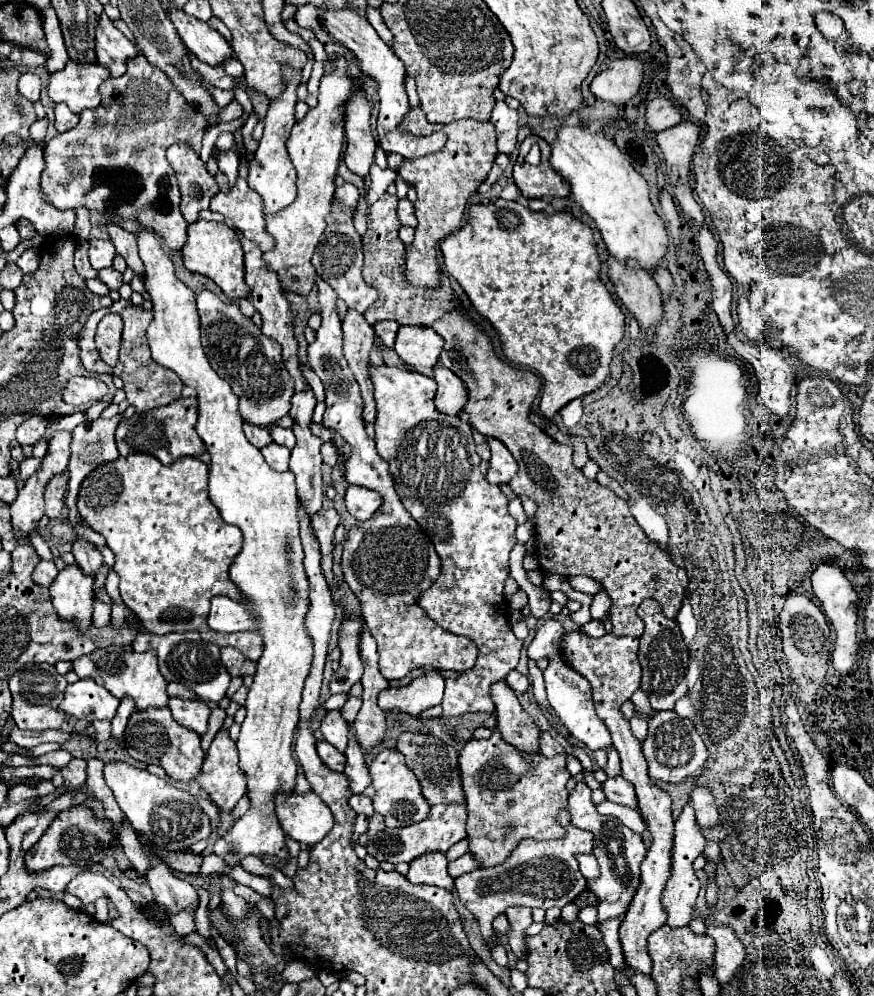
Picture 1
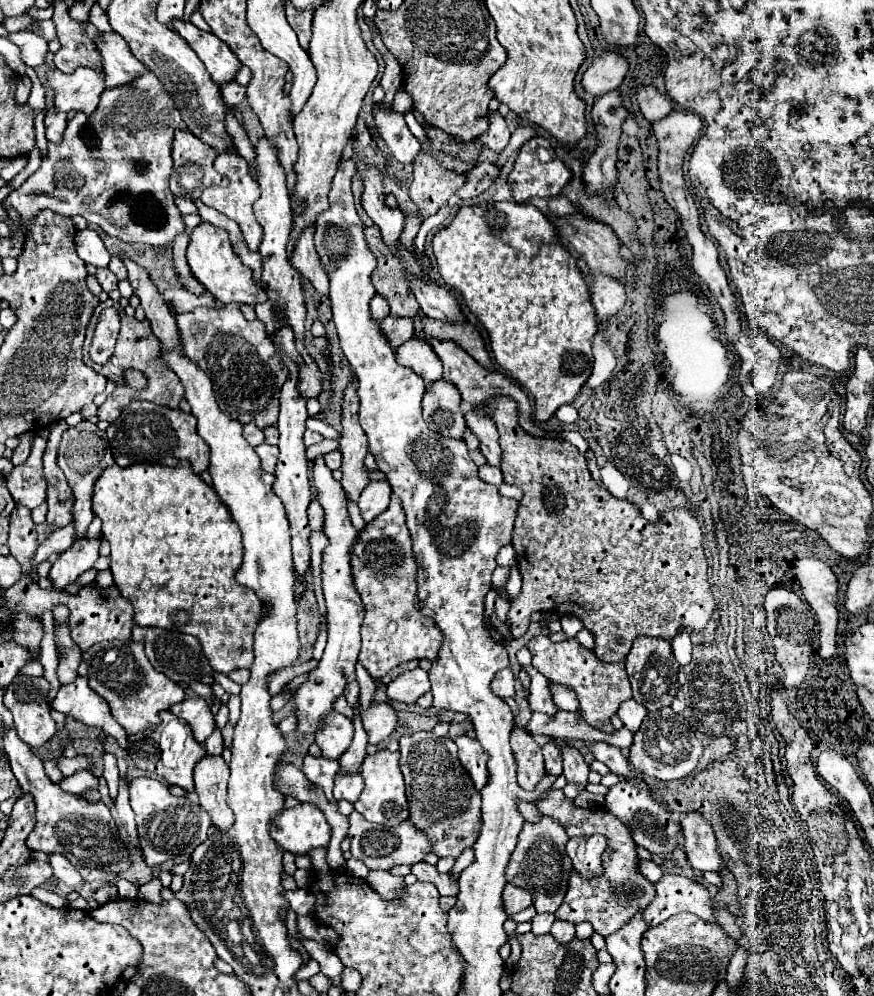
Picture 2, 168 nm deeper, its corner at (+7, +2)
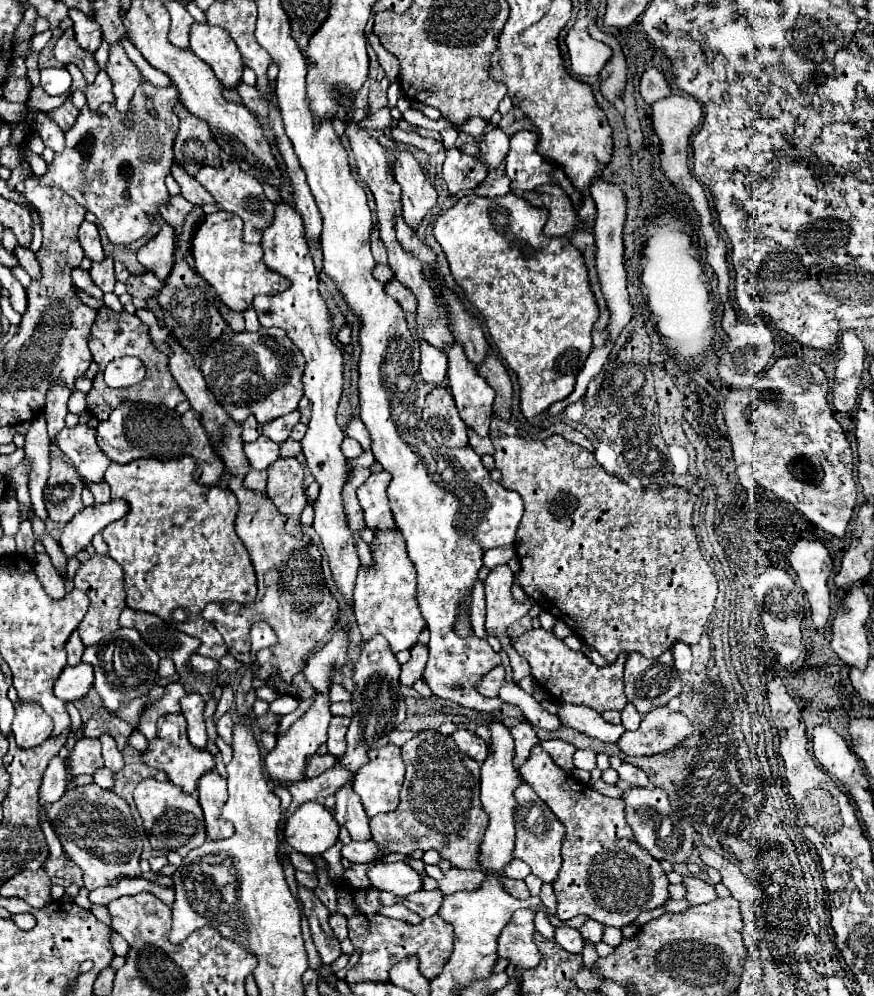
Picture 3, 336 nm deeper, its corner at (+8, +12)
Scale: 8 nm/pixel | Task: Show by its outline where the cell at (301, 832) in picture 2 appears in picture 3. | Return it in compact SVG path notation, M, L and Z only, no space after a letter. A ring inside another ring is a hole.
M318 802L302 804L286 822L284 838L290 848L306 856L322 856L338 840L340 826Z

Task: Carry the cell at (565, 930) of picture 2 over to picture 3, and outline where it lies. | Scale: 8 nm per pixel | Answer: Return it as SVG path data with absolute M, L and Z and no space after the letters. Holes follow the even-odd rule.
M560 926L556 928L556 944L572 954L580 954L584 950L584 940L576 928Z

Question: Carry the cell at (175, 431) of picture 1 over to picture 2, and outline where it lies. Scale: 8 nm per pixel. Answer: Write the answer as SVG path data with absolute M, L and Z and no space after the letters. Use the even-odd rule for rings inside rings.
M131 402L121 416L107 428L109 446L113 458L119 466L129 466L137 462L175 466L179 460L187 458L197 474L209 466L209 446L197 434L197 420L193 414L181 410L163 408L153 402Z

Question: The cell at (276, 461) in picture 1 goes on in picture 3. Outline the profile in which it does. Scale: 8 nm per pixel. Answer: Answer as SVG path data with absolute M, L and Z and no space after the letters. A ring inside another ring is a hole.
M260 436L256 442L244 444L244 452L254 470L266 470L270 464L278 460L278 444L266 436Z

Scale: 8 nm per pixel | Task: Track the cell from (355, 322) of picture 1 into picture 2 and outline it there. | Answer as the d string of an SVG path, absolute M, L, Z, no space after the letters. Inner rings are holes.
M351 382L345 388L343 396L343 412L341 412L341 424L343 432L339 438L339 450L343 454L343 464L341 464L341 486L345 488L347 496L357 502L361 490L369 484L367 472L365 472L365 454L367 454L367 436L363 428L359 426L359 400L357 400L357 386Z

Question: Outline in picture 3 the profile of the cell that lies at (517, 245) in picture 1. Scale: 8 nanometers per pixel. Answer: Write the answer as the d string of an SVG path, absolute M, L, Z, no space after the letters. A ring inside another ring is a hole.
M472 194L460 198L434 222L434 236L448 258L456 284L464 290L466 300L482 314L500 356L518 376L520 412L528 420L574 390L576 376L592 352L592 326L598 320L598 304L590 290L580 250L570 240L546 238L542 232L546 220L548 210L530 206L520 196L482 198Z

